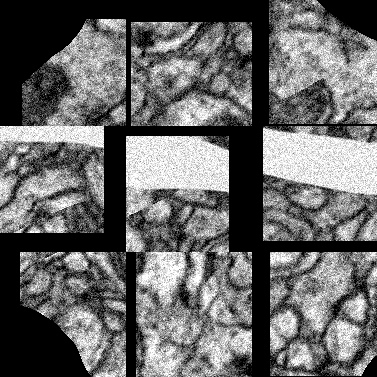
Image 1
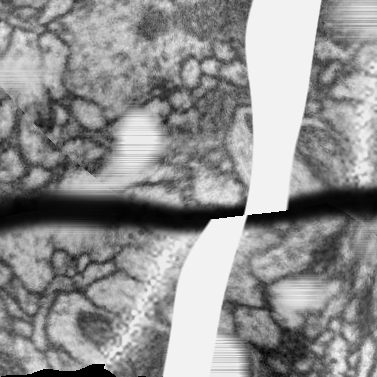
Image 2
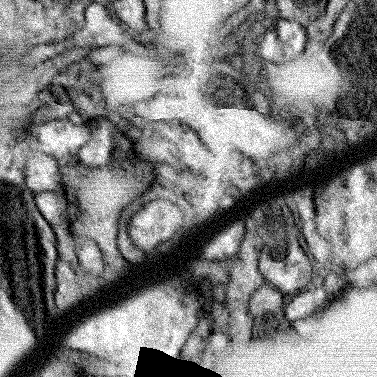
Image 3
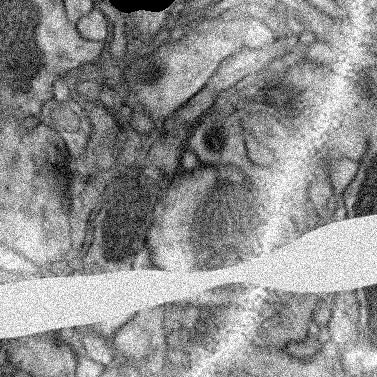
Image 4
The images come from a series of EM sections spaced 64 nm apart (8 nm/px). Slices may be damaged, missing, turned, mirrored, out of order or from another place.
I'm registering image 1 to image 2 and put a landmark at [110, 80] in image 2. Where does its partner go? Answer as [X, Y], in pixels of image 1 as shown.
[111, 72]

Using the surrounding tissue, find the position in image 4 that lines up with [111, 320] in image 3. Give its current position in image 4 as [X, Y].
[263, 363]

